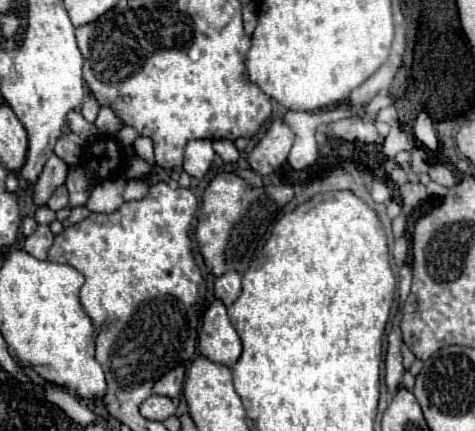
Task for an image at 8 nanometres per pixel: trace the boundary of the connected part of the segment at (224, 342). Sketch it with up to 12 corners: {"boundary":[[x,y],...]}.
{"boundary":[[222,301],[204,315],[198,351],[232,367],[242,353]]}

